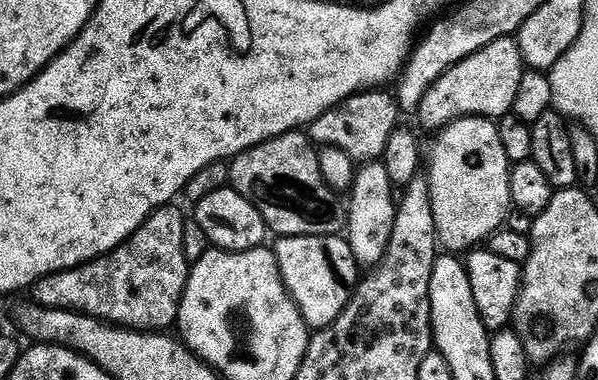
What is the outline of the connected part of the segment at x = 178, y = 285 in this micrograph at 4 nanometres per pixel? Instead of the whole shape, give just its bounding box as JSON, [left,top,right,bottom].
[32,207,192,332]

